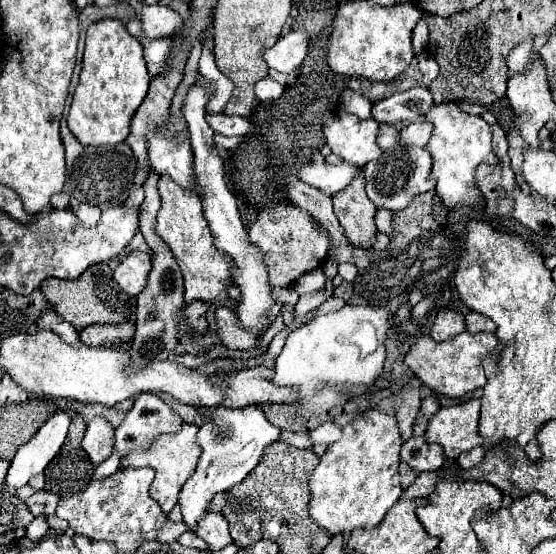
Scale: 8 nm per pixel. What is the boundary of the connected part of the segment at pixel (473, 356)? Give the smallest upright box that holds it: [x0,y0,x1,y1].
[403,332,499,398]

